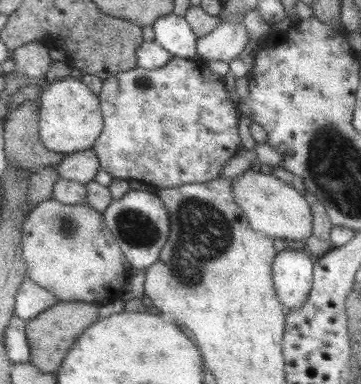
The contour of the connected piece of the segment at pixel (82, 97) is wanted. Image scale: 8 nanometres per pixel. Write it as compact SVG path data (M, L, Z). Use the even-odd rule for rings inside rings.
M66 76L49 82L39 99L38 133L46 149L61 154L91 149L103 128L103 117L99 98L79 78Z

